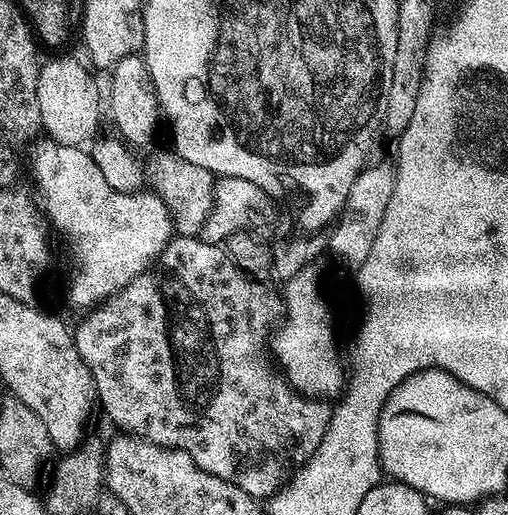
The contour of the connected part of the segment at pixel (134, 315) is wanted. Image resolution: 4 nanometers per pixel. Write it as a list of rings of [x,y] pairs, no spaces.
[[[175,235],[170,243],[160,253],[162,272],[147,270],[138,276],[133,276],[127,284],[114,295],[106,297],[100,304],[89,309],[86,316],[73,329],[74,345],[84,358],[88,370],[94,379],[94,390],[97,403],[106,411],[106,416],[123,433],[147,440],[161,448],[184,450],[192,458],[200,470],[208,470],[216,478],[224,478],[224,482],[232,482],[240,486],[249,496],[269,498],[294,475],[295,471],[309,460],[310,456],[320,446],[324,434],[330,425],[331,405],[315,401],[295,392],[290,387],[285,375],[277,367],[270,365],[270,356],[266,353],[266,335],[270,332],[270,323],[280,316],[280,296],[266,289],[261,280],[253,280],[248,273],[240,270],[232,262],[225,247],[207,244],[198,236]]]

